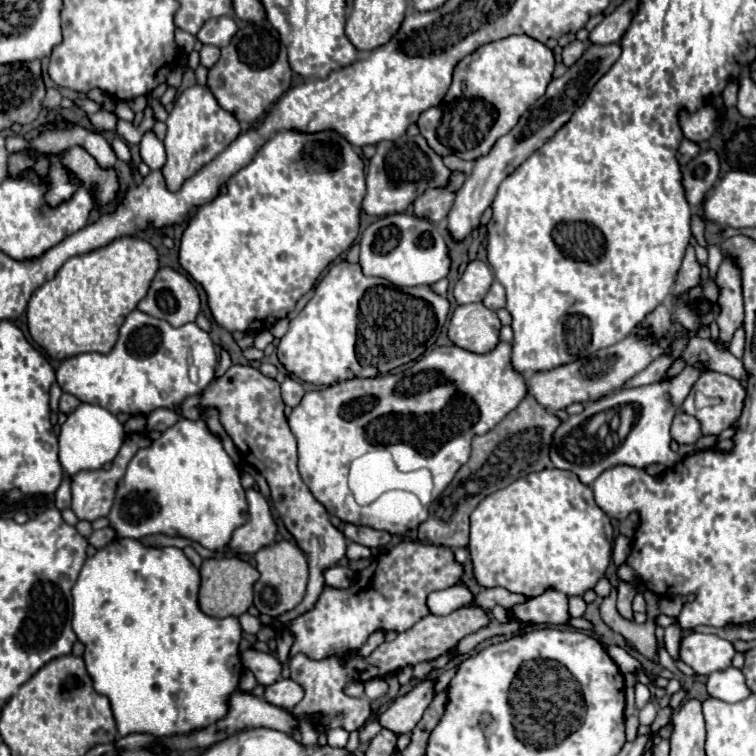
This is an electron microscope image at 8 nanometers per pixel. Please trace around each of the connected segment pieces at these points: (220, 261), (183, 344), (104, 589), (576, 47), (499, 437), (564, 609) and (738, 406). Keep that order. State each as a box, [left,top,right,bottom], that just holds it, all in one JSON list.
[[180,132,364,332],[56,310,218,416],[72,538,244,738],[562,40,586,66],[418,394,560,550],[512,590,568,626],[682,368,746,436]]

